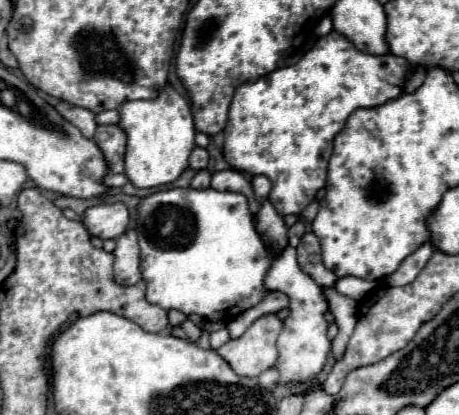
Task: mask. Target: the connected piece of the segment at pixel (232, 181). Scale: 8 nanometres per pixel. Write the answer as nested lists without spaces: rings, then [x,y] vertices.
[[[227,169],[227,171],[217,171],[217,173],[213,173],[213,177],[211,177],[211,187],[213,187],[215,191],[241,191],[241,193],[249,199],[249,203],[251,203],[251,207],[253,207],[253,213],[255,213],[257,207],[259,207],[259,205],[255,203],[249,177],[245,177],[243,173],[235,171],[235,169]]]

